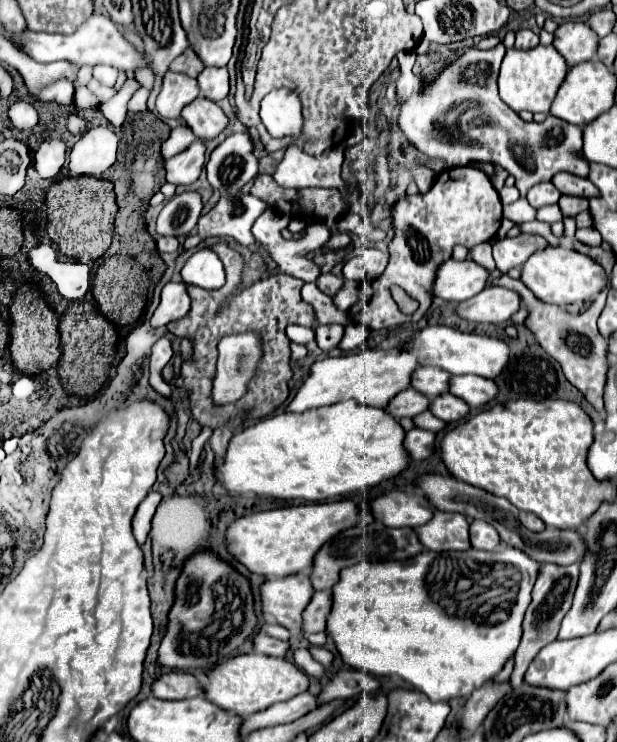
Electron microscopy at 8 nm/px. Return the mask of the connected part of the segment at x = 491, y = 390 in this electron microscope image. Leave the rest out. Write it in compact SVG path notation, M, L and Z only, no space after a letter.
M452 376L450 392L462 398L470 408L480 408L498 396L498 386L494 380L480 376Z

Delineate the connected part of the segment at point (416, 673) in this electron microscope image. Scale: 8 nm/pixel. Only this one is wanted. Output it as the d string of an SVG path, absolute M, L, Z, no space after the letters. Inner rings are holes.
M510 546L498 552L474 548L466 552L426 550L416 558L408 558L408 562L360 562L360 566L344 570L340 582L332 588L334 604L326 630L348 666L374 676L400 676L434 702L468 698L492 680L514 656L538 568L538 562Z

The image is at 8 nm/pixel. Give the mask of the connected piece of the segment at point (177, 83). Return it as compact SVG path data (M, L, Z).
M166 70L162 76L162 88L156 98L156 110L162 118L178 118L182 108L198 96L196 80L186 74Z

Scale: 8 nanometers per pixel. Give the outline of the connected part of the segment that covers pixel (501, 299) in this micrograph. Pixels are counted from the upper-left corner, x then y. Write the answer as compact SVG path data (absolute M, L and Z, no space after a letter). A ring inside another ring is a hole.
M486 286L480 294L458 304L456 312L470 322L490 322L502 324L508 322L512 314L520 310L522 298L518 292L504 286Z

